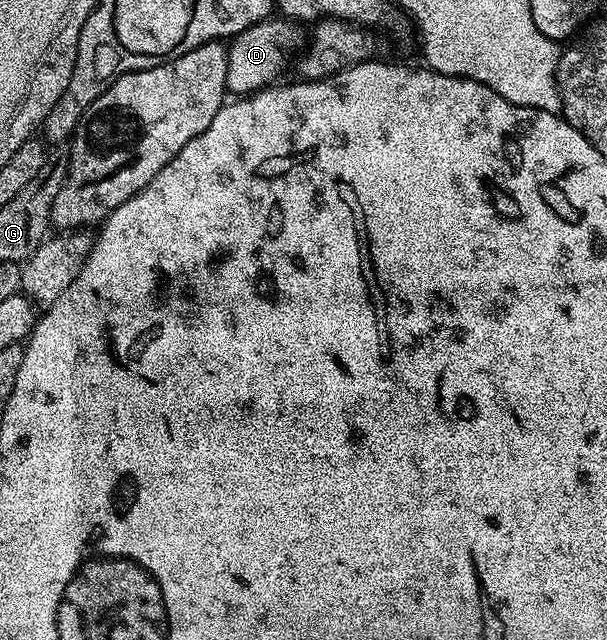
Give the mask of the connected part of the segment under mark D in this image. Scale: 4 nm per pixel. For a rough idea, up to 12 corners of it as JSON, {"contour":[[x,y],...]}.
{"contour":[[265,19],[228,45],[227,92],[267,89],[299,46],[291,20]]}

